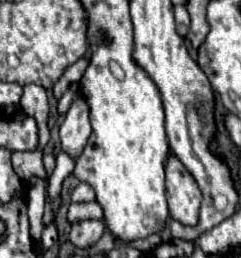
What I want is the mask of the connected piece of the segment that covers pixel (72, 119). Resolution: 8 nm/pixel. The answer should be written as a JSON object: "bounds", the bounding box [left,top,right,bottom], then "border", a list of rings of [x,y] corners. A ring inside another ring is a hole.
{"bounds":[60,97,92,161],"border":[[[78,97],[70,103],[66,119],[60,125],[62,151],[68,153],[76,161],[80,151],[84,149],[90,133],[92,133],[92,127],[88,121],[88,105],[83,97]]]}

